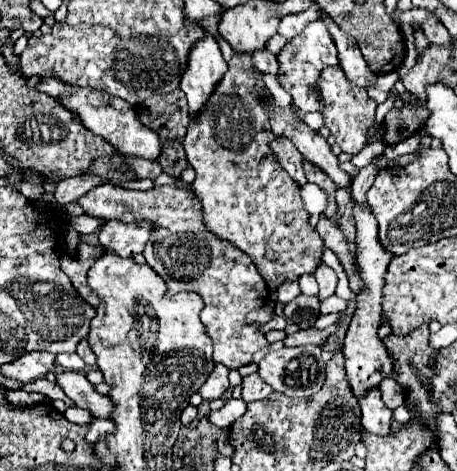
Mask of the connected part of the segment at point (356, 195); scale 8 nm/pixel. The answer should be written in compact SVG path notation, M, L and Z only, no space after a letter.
M370 163L368 167L360 169L360 173L354 177L354 185L352 185L352 199L358 205L366 205L366 191L372 187L372 181L376 177L376 167Z

